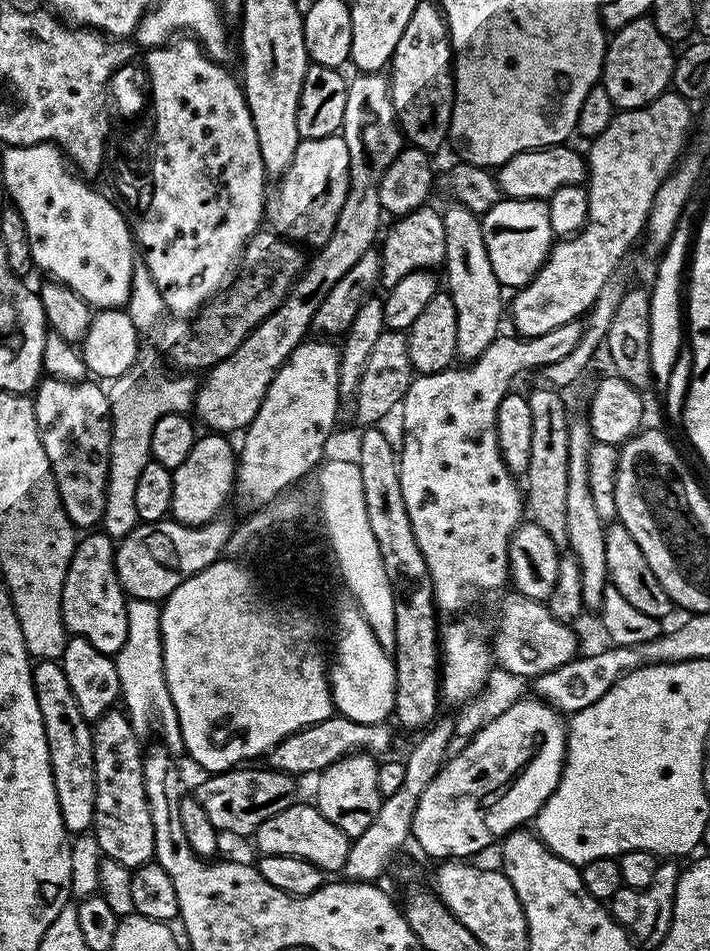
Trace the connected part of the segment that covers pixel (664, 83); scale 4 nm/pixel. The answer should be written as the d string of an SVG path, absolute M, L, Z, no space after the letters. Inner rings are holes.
M641 18L611 33L604 49L602 83L617 109L641 108L669 91L675 65L673 45L658 34L651 18Z

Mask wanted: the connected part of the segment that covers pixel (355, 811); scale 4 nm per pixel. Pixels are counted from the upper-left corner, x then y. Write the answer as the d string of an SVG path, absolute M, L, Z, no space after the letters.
M353 752L351 756L344 756L338 762L334 762L329 768L315 777L316 800L315 807L320 813L342 834L355 838L364 833L366 826L374 822L374 818L380 809L381 794L378 790L378 770L380 764L375 755L367 752Z

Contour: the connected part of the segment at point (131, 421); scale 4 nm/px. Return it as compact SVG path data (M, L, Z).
M148 360L145 364L143 361L125 376L111 381L107 389L108 402L112 405L112 464L108 467L108 493L102 528L117 542L141 523L138 506L134 506L134 494L138 494L138 474L142 474L142 466L152 459L150 434L154 430L154 422L166 414L187 413L196 403L197 381L188 374L163 372L161 361L157 360Z

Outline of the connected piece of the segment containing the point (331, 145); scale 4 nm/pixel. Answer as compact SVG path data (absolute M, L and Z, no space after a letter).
M343 135L330 138L301 140L290 166L279 177L276 189L264 201L266 224L277 236L291 240L301 246L313 244L318 250L334 234L338 222L338 210L346 202L348 193L348 171L350 154L346 154Z

